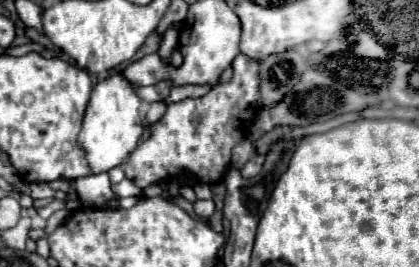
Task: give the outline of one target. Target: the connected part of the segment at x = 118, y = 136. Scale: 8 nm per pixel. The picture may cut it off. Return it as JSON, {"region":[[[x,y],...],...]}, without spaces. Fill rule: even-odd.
{"region":[[[121,72],[101,80],[91,92],[83,128],[77,136],[77,142],[89,162],[91,174],[109,172],[111,168],[121,166],[125,162],[125,158],[139,144],[143,132],[145,132],[145,128],[143,128],[143,120],[141,120],[141,100],[137,98],[135,88],[123,78]]]}

